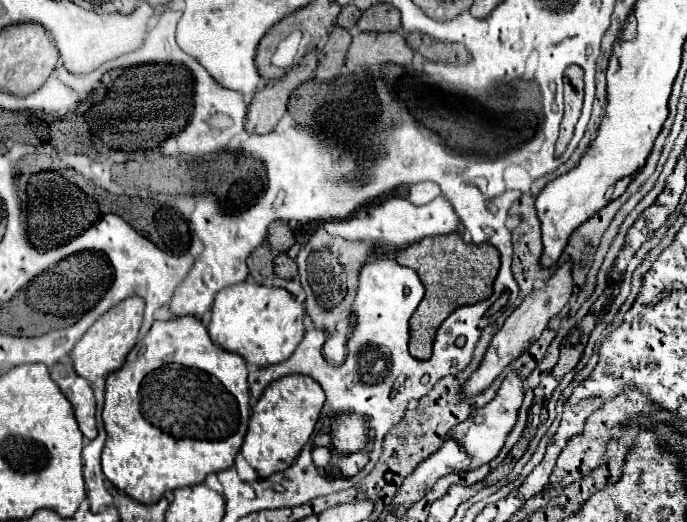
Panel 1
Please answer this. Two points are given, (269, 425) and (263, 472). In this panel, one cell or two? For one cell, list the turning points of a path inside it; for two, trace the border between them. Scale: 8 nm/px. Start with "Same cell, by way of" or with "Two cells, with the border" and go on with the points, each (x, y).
Same cell, by way of (281, 434), (269, 466)

